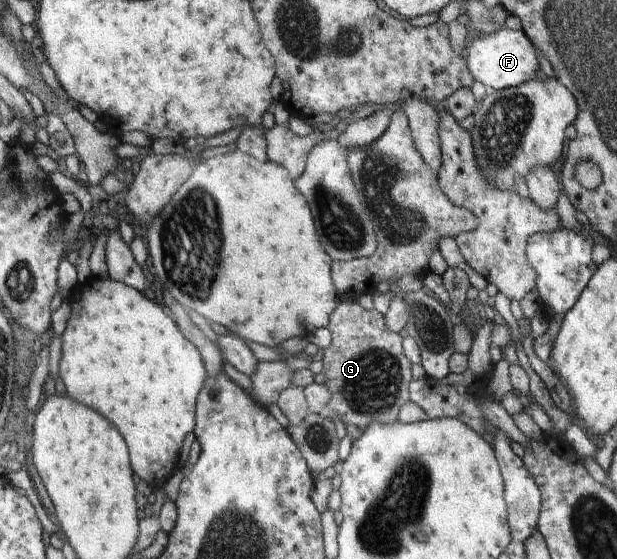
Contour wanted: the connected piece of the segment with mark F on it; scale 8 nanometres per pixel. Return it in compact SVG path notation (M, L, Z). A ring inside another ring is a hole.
M504 27L492 35L475 37L470 43L470 47L464 49L464 54L473 80L482 83L491 91L517 87L537 77L539 63L535 47L522 30L513 31Z

